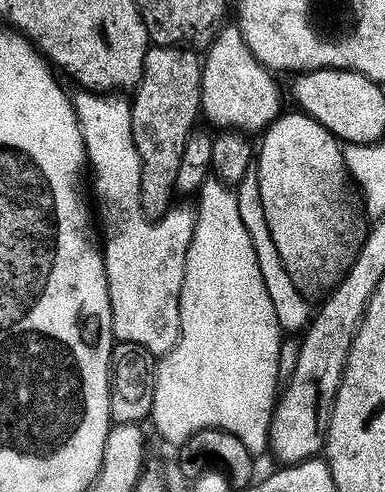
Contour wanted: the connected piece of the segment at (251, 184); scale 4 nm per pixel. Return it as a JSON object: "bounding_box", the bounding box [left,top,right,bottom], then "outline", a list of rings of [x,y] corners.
{"bounding_box":[236,173,312,332],"outline":[[[257,173],[246,174],[244,180],[238,183],[236,193],[240,208],[240,220],[244,220],[244,228],[248,228],[248,236],[252,236],[252,248],[256,248],[256,264],[260,264],[260,276],[264,276],[264,288],[268,288],[268,297],[272,299],[272,308],[276,312],[278,326],[284,332],[305,331],[312,317],[312,306],[310,310],[309,304],[306,303],[309,302],[307,295],[301,294],[296,288],[296,284],[292,284],[292,276],[288,276],[288,268],[284,268],[284,260],[280,260],[280,252],[276,252],[276,243],[272,241],[272,232],[268,232],[268,220],[264,220],[264,204],[260,200],[260,184]]]}

